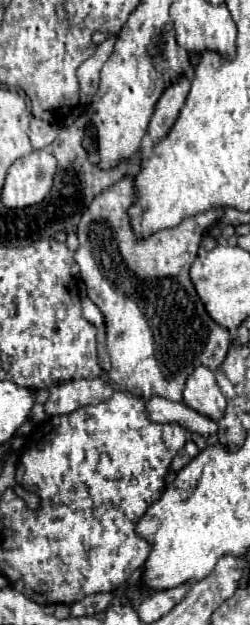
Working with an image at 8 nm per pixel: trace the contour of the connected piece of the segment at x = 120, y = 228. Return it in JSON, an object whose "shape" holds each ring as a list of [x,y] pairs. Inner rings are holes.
{"shape":[[[123,178],[105,192],[101,192],[91,206],[81,216],[77,236],[79,248],[75,250],[75,262],[81,270],[81,278],[87,286],[87,296],[93,304],[99,306],[107,326],[107,352],[111,356],[109,378],[125,392],[131,392],[141,398],[151,398],[153,394],[167,400],[181,400],[183,384],[195,366],[217,368],[223,364],[227,350],[231,346],[231,334],[215,324],[189,278],[189,266],[197,256],[199,244],[213,222],[223,214],[221,208],[207,210],[203,214],[183,220],[175,228],[155,232],[147,240],[135,240],[129,226],[127,208],[135,202],[137,192],[133,188],[133,178]]]}

